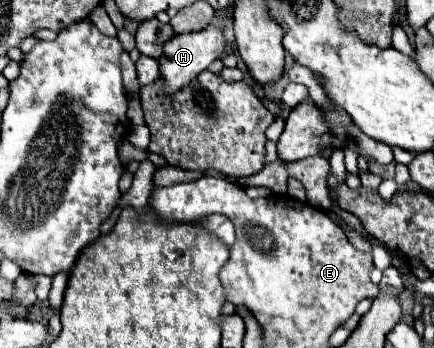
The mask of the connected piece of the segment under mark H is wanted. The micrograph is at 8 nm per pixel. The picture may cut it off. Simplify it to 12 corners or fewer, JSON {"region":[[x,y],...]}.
{"region":[[217,26],[163,44],[159,78],[175,94],[221,56]]}

